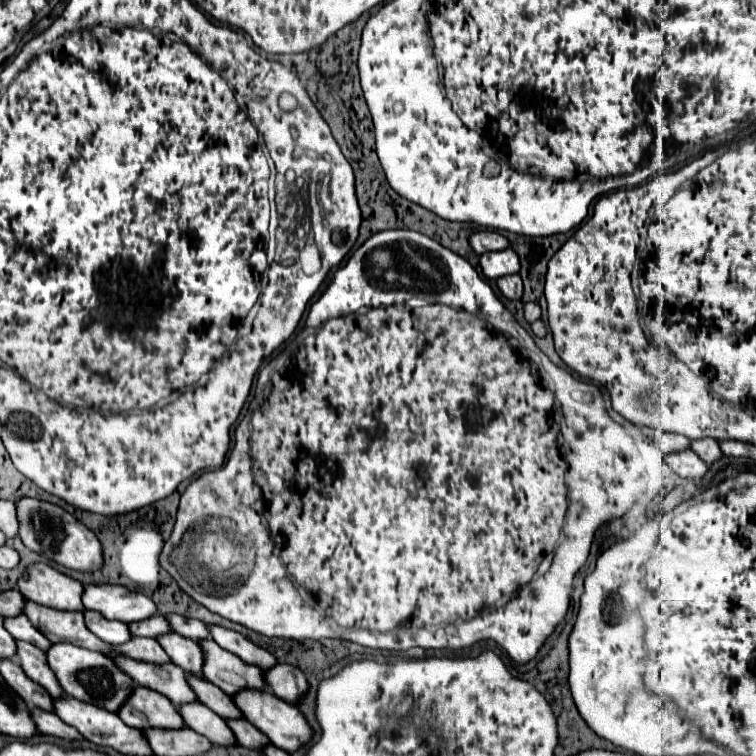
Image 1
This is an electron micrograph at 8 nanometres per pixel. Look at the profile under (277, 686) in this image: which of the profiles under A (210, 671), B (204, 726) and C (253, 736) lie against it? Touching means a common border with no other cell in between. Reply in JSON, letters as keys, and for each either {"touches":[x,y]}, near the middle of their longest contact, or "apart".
{"A":{"touches":[264,679]},"B":"apart","C":"apart"}

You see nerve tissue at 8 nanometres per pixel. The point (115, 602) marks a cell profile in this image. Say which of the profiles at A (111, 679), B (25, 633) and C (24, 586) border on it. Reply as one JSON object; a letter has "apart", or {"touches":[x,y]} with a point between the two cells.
{"A":"apart","B":"apart","C":{"touches":[81,599]}}

